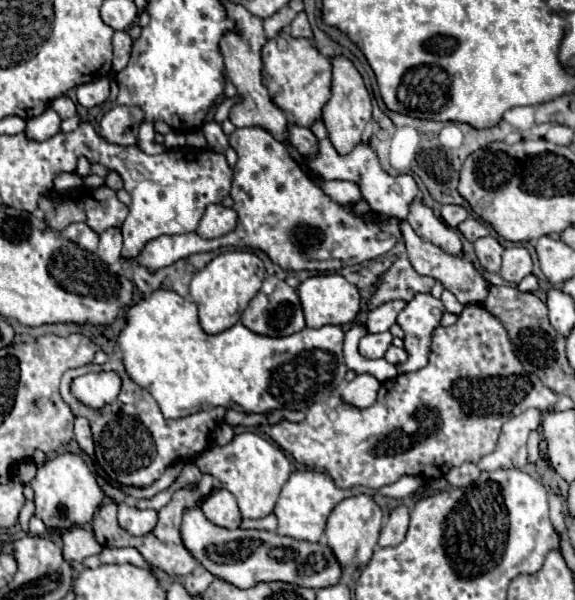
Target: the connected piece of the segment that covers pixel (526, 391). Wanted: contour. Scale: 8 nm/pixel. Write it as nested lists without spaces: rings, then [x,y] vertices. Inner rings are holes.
[[[466,306],[454,326],[438,326],[432,332],[428,364],[414,374],[400,374],[384,382],[374,406],[360,410],[356,406],[348,406],[338,396],[332,396],[324,404],[312,404],[304,422],[282,420],[278,424],[258,424],[256,430],[270,436],[282,450],[292,454],[298,464],[326,472],[340,488],[352,488],[358,484],[382,488],[400,480],[404,474],[430,480],[442,478],[450,468],[464,462],[476,464],[482,456],[494,450],[500,428],[506,420],[528,408],[548,412],[556,400],[558,396],[552,390],[524,372],[520,360],[512,352],[504,326],[484,308]]]

